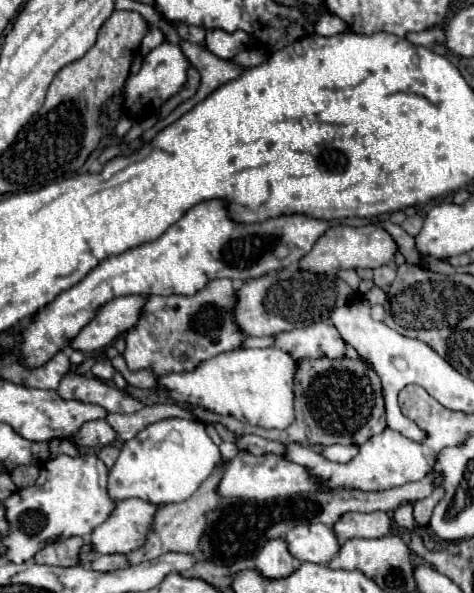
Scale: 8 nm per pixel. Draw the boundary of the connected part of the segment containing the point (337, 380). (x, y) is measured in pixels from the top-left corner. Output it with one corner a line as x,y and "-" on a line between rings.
320,358
320,360
298,360
298,370
294,376
294,422
288,426
288,430
264,430
258,426
242,424
234,418
214,414
210,410
190,406
186,408
194,418
198,418
204,424
224,424
234,434
258,434
262,438
280,442
280,444
320,444
320,446
332,446
332,444
364,444
374,434
380,434
386,428
384,418
384,396
382,396
382,384
378,374
372,370
368,362
362,358
350,360
350,358

